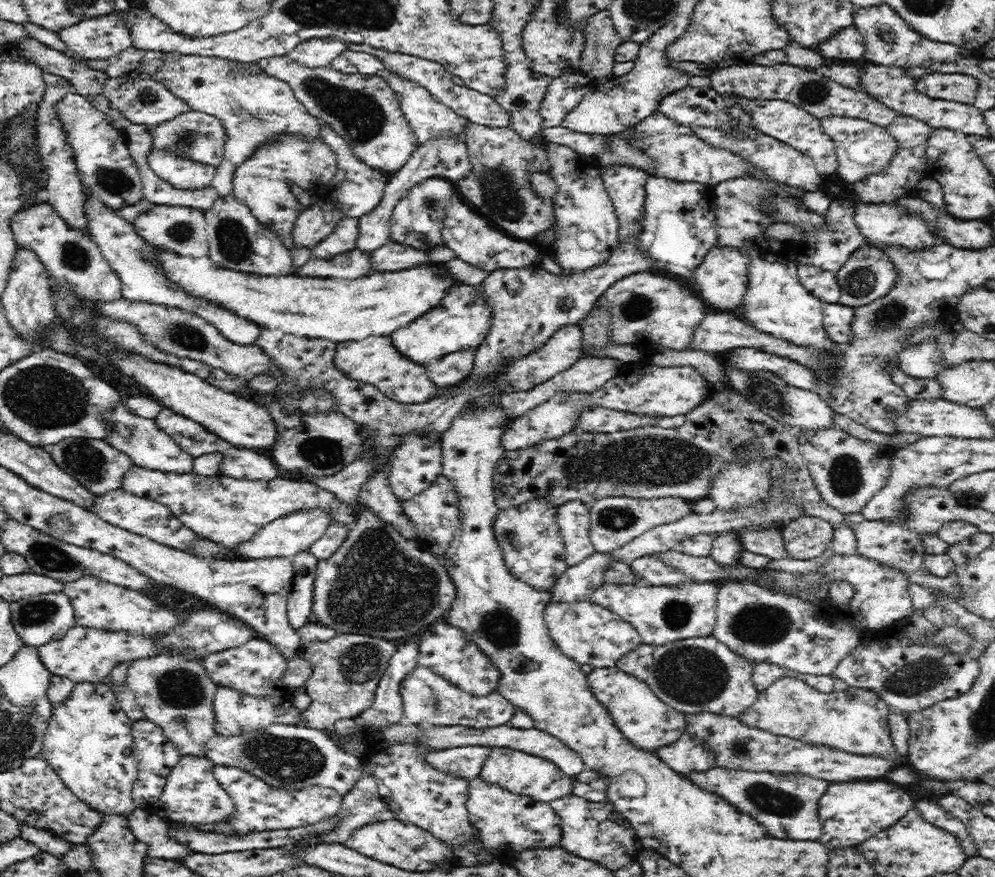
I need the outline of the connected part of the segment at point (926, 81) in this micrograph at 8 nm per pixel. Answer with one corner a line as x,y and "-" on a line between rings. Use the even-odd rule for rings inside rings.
932,72
918,79
918,87
920,91
935,99
953,100
960,104
973,105
978,83
975,78
963,73

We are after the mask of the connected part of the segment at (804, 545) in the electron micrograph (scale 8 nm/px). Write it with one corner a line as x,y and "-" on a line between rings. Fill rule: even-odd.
813,516
795,520
781,530
785,556
790,560
820,558
833,540
833,525

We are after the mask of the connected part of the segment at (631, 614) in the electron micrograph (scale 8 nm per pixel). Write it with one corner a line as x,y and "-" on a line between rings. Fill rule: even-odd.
604,581
592,594
591,600
609,608
630,624
642,643
654,647
678,640
713,635
716,622
717,582
698,582
682,586
652,584
617,585

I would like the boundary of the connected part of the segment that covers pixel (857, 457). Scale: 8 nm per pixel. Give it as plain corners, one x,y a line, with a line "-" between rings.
835,427
797,430
797,439
816,489
826,503
847,515
862,513
866,504
888,485
893,450
886,445
872,439
859,439

